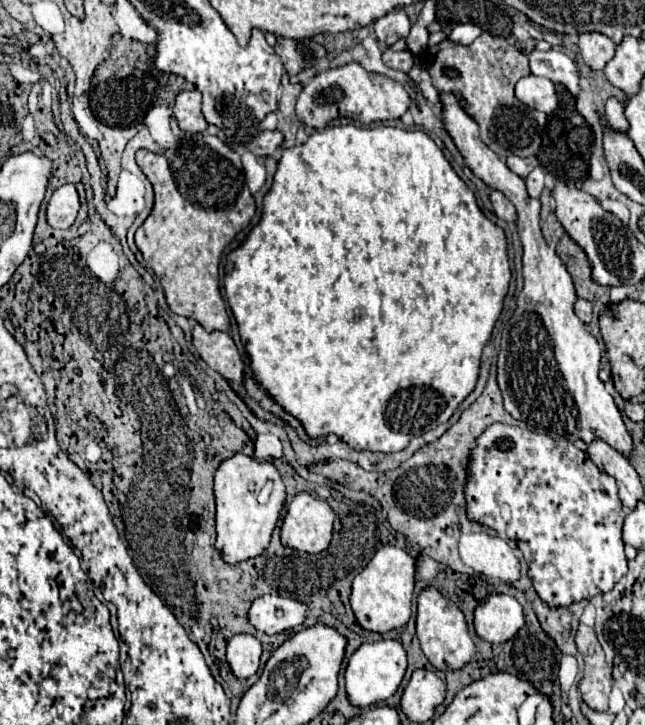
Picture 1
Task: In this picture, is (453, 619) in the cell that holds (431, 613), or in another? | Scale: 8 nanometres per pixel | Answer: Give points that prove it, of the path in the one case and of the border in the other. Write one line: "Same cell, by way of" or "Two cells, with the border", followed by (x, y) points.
Same cell, by way of (442, 617)

